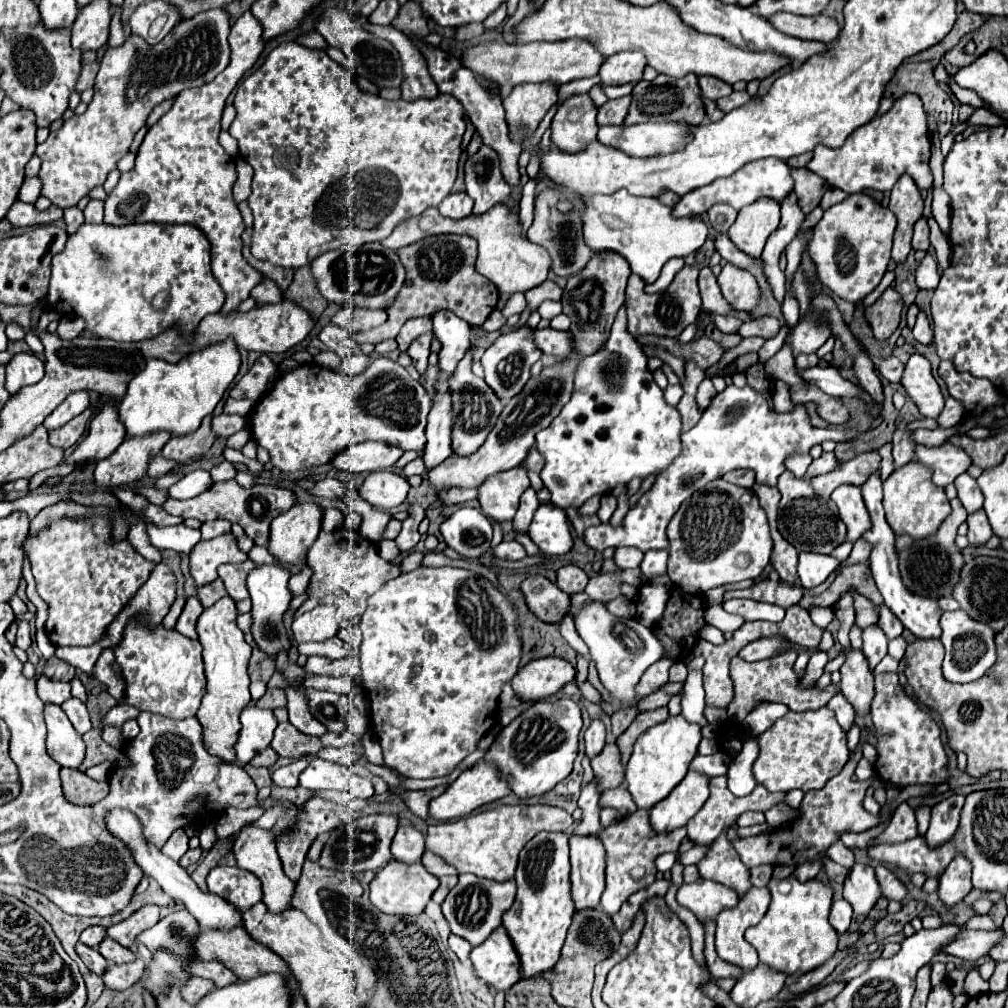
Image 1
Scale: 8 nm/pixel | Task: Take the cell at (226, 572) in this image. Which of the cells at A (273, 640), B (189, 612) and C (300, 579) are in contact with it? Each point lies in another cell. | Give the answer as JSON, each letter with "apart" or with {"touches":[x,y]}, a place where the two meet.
{"A":{"touches":[246,581]},"B":"apart","C":"apart"}

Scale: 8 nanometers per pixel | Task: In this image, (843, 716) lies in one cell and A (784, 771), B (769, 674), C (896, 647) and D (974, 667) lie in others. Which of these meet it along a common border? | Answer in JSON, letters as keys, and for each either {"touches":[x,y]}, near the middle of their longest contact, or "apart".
{"A":{"touches":[835,719]},"B":{"touches":[832,696]},"C":"apart","D":"apart"}

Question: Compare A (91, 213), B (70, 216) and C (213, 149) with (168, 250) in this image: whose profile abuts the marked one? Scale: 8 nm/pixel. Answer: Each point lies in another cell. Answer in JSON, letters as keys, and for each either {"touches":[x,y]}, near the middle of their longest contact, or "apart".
{"A":{"touches":[93,223]},"B":{"touches":[77,229]},"C":{"touches":[187,224]}}

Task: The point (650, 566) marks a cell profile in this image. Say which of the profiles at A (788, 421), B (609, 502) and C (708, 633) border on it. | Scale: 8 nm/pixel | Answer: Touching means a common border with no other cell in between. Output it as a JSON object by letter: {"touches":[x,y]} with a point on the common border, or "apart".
{"A":{"touches":[655,549]},"B":"apart","C":"apart"}

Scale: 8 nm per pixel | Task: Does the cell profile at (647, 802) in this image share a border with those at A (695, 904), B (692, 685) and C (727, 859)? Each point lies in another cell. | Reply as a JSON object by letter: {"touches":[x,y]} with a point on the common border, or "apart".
{"A":"apart","B":{"touches":[689,721]},"C":"apart"}

